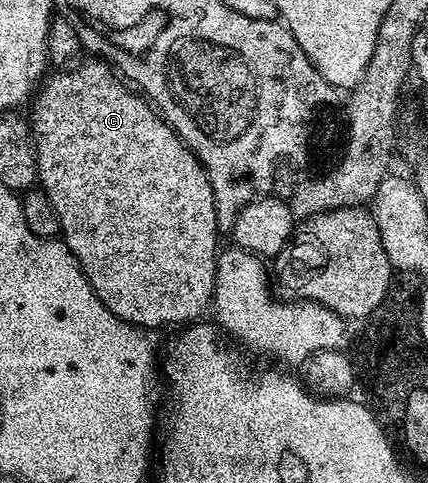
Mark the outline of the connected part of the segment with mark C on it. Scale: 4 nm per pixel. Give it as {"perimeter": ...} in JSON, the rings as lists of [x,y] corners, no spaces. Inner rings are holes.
{"perimeter":[[[89,58],[84,62],[78,63],[76,66],[70,67],[68,70],[57,70],[52,74],[44,77],[43,83],[36,89],[35,95],[31,100],[31,109],[33,108],[33,120],[31,119],[31,139],[32,145],[36,151],[36,165],[37,165],[37,179],[39,181],[39,187],[41,191],[47,194],[47,198],[51,198],[51,206],[55,206],[55,214],[59,218],[61,223],[60,235],[65,241],[65,245],[68,248],[73,249],[75,258],[80,262],[83,274],[91,282],[91,286],[95,290],[95,294],[103,302],[103,306],[107,306],[107,310],[111,310],[111,314],[115,314],[120,320],[127,321],[128,324],[132,324],[139,328],[146,330],[154,330],[153,328],[161,328],[164,324],[177,324],[176,326],[184,325],[186,322],[196,321],[205,308],[206,310],[213,303],[213,283],[215,282],[215,274],[217,273],[217,258],[219,255],[219,247],[217,248],[217,235],[219,235],[219,229],[217,226],[217,206],[213,202],[213,191],[209,185],[209,176],[205,173],[205,168],[198,162],[196,154],[192,152],[187,145],[179,138],[177,131],[172,128],[169,123],[161,119],[156,108],[140,94],[134,94],[128,92],[127,89],[121,85],[122,77],[118,75],[116,71],[104,59],[101,58]]]}

